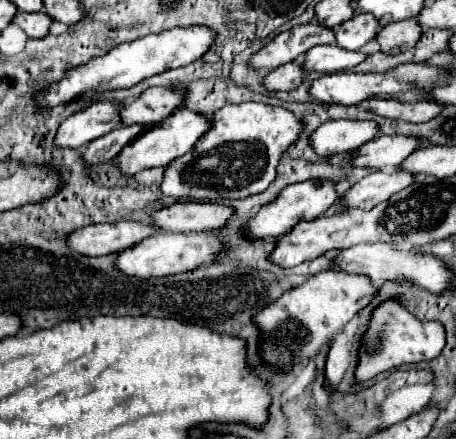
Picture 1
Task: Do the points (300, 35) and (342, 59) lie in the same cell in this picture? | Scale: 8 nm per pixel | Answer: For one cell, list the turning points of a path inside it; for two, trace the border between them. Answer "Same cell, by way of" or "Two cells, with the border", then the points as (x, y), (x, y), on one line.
Two cells, with the border (303, 57), (306, 55), (306, 51), (312, 50), (315, 46), (336, 43)

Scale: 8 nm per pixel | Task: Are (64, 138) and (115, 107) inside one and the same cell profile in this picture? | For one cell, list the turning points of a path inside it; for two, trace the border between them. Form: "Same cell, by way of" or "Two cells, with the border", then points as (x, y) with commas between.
Same cell, by way of (72, 140), (82, 121), (93, 116)

